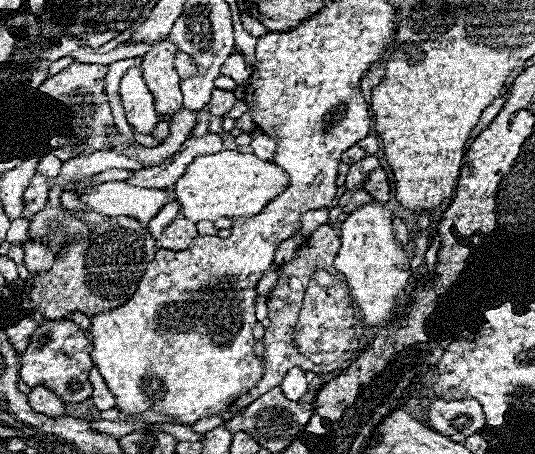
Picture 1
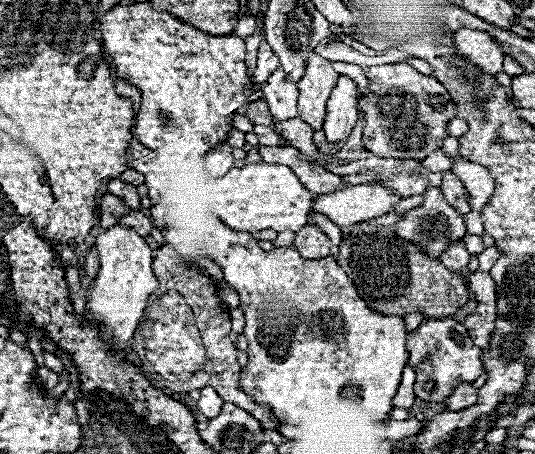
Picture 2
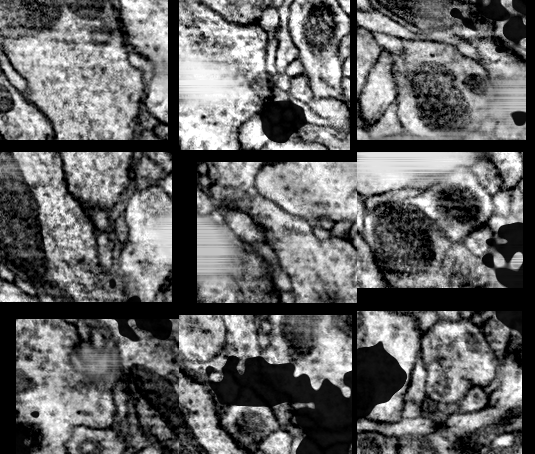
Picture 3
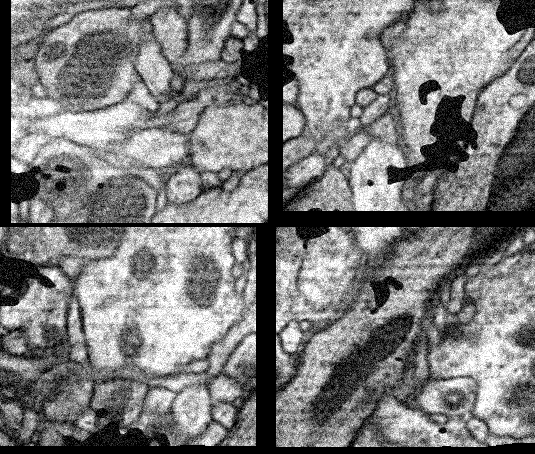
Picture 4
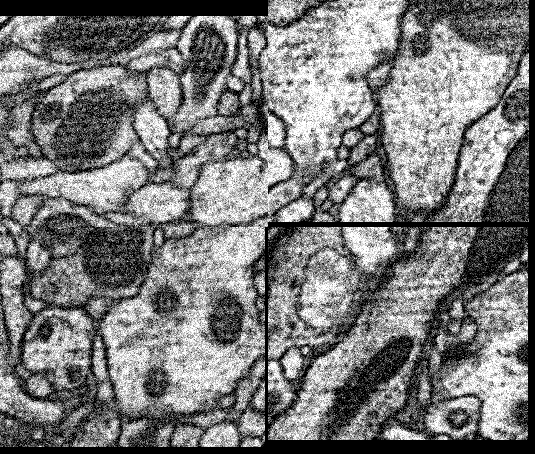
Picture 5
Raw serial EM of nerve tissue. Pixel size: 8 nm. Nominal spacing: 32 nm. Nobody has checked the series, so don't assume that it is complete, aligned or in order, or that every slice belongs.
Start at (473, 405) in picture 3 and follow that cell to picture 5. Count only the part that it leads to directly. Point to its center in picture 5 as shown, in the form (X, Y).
(36, 387)

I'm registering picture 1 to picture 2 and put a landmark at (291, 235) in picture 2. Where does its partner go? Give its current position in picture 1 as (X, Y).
(198, 226)

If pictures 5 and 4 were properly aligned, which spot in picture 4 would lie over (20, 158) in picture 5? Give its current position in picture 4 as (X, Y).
(23, 97)

